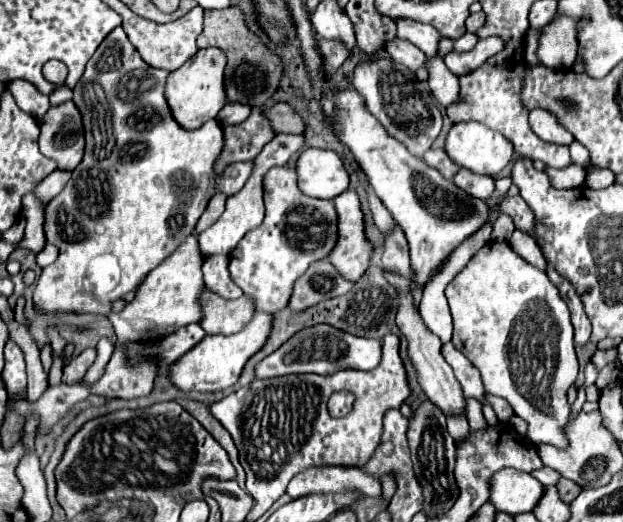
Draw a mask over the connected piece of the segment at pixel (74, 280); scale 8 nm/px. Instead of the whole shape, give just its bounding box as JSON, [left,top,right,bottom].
[34,27,222,315]

